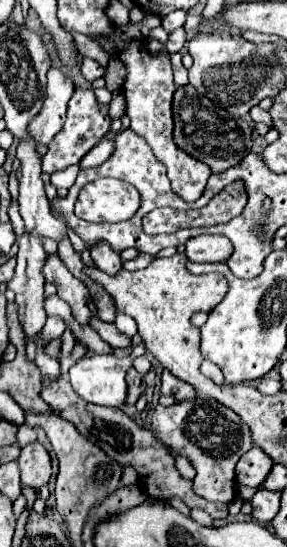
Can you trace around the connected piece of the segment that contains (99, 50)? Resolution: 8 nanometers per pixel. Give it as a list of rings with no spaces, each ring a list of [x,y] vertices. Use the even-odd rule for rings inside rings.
[[[71,31],[70,33],[73,35],[79,52],[84,57],[96,60],[102,67],[108,66],[110,54],[98,42],[78,32]]]

